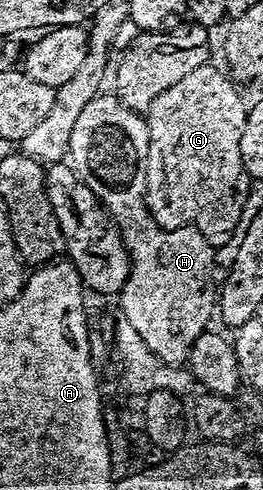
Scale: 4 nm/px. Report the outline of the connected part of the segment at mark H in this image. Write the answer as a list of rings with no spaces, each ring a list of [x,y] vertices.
[[[98,95],[89,102],[81,110],[81,116],[77,118],[77,124],[73,124],[73,136],[69,140],[69,162],[76,174],[86,186],[94,192],[99,198],[100,204],[107,210],[108,216],[115,222],[119,234],[123,238],[123,243],[127,249],[127,254],[131,257],[131,275],[127,278],[126,285],[123,286],[121,293],[118,295],[117,301],[123,305],[121,315],[133,324],[133,329],[141,336],[141,340],[169,366],[182,367],[184,363],[191,357],[191,349],[193,344],[208,329],[207,326],[211,322],[211,314],[217,310],[217,282],[215,286],[215,254],[216,247],[212,246],[209,240],[205,240],[205,236],[198,234],[196,230],[162,230],[157,224],[157,220],[153,220],[153,216],[147,207],[147,157],[149,156],[149,128],[147,127],[147,119],[144,115],[136,113],[135,110],[125,108],[125,104],[119,101],[115,96]]]

